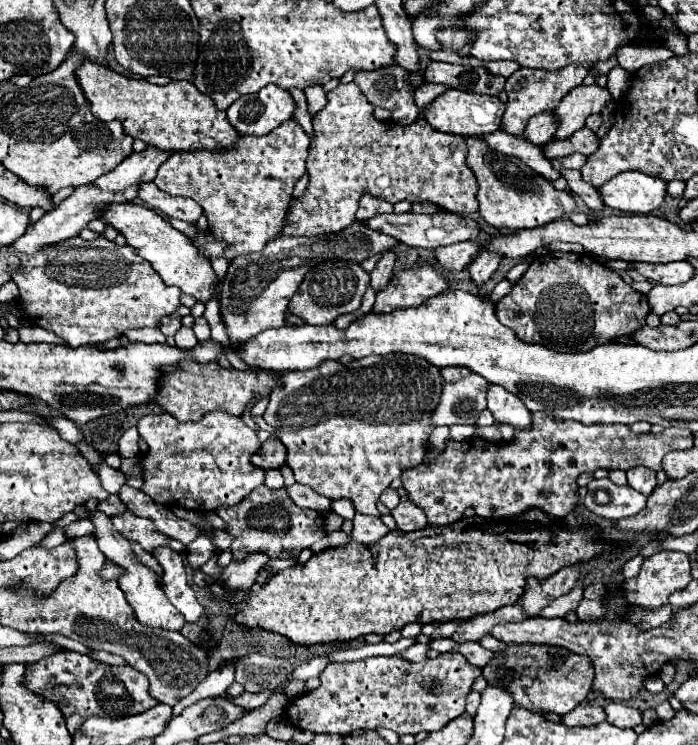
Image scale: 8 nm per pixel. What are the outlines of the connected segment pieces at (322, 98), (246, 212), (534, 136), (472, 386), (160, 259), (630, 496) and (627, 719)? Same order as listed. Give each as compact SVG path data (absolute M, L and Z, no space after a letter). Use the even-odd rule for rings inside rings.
M312 84L312 86L304 88L304 92L306 92L306 102L308 102L308 112L314 118L328 104L326 90L322 88L322 84Z
M288 120L266 136L240 134L240 138L232 144L232 148L218 148L218 150L200 148L190 152L174 152L168 158L168 162L160 166L154 184L172 196L184 196L196 200L202 206L204 214L208 216L210 232L218 240L224 240L228 244L224 258L232 260L240 252L258 252L260 248L264 248L264 242L280 234L282 220L292 200L294 184L306 172L308 148L310 148L310 138L304 132L304 128L298 122Z
M552 110L540 112L540 114L532 116L532 120L528 122L526 138L528 138L532 144L544 146L548 140L554 138L554 132L558 130L558 126L560 126L560 120L556 118L556 114L554 114Z
M470 374L458 382L446 382L440 404L432 414L436 426L452 424L476 424L478 414L486 410L488 380Z
M134 202L106 204L106 206L102 206L100 218L104 224L116 228L126 238L126 244L132 246L140 258L144 258L152 264L152 268L162 276L164 284L178 286L184 294L190 294L198 302L204 302L204 304L216 294L216 288L214 288L216 274L212 270L210 260L200 256L196 252L196 248L192 246L192 240L188 236L184 236L182 232L178 232L170 222L166 222L154 210L134 204Z
M608 478L592 480L588 484L588 494L584 496L582 504L596 516L608 520L620 520L638 514L646 506L646 498L640 492L630 490L628 486L620 488L612 484ZM596 490L604 490L608 494L606 502L596 502Z
M610 702L604 706L606 720L620 728L634 728L642 722L642 716L638 716L638 710L622 704L622 702Z

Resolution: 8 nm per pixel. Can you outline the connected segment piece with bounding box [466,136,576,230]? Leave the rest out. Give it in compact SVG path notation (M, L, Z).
M468 136L466 138L468 156L466 164L474 172L478 182L478 212L480 216L496 226L496 228L538 228L558 218L570 216L574 212L574 198L564 190L556 190L550 180L544 180L532 168L528 168L520 158L504 156L492 152L482 136Z

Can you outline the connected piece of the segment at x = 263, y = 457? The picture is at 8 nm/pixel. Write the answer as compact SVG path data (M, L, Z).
M268 438L252 456L252 462L262 470L280 468L286 462L286 448L278 438Z

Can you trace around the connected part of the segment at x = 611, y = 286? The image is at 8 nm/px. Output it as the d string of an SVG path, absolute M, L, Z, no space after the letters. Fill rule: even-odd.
M546 252L532 260L528 272L512 286L510 294L496 304L498 320L512 328L514 334L530 344L542 344L556 352L584 352L602 342L612 342L614 336L628 336L630 330L644 324L650 312L648 298L626 284L618 272L600 264L586 254L574 252ZM592 336L610 336L608 340L594 340Z

